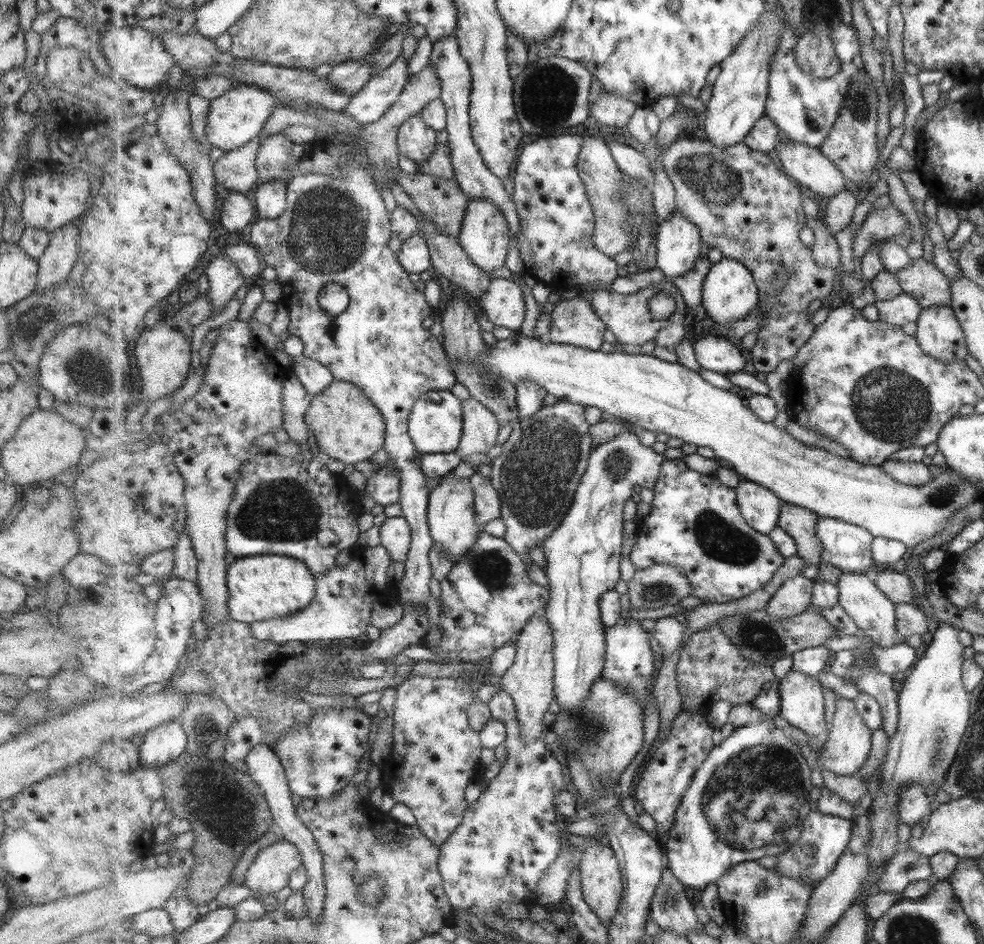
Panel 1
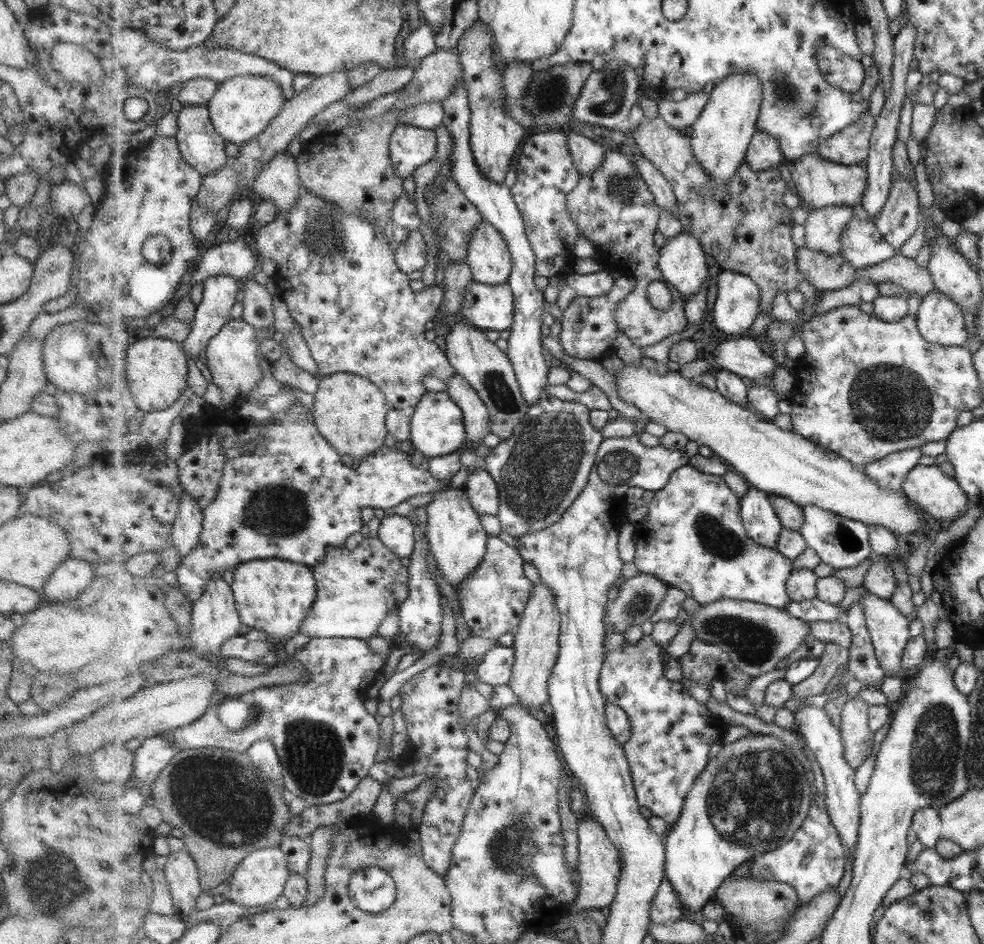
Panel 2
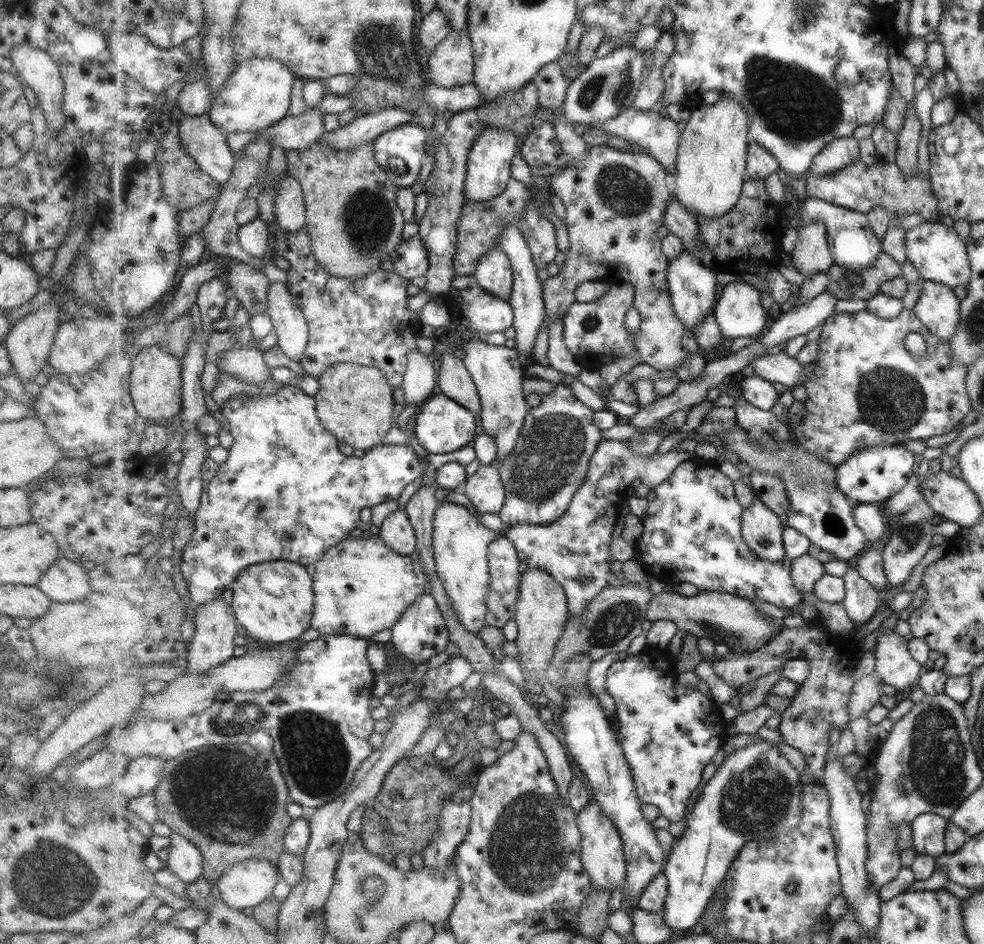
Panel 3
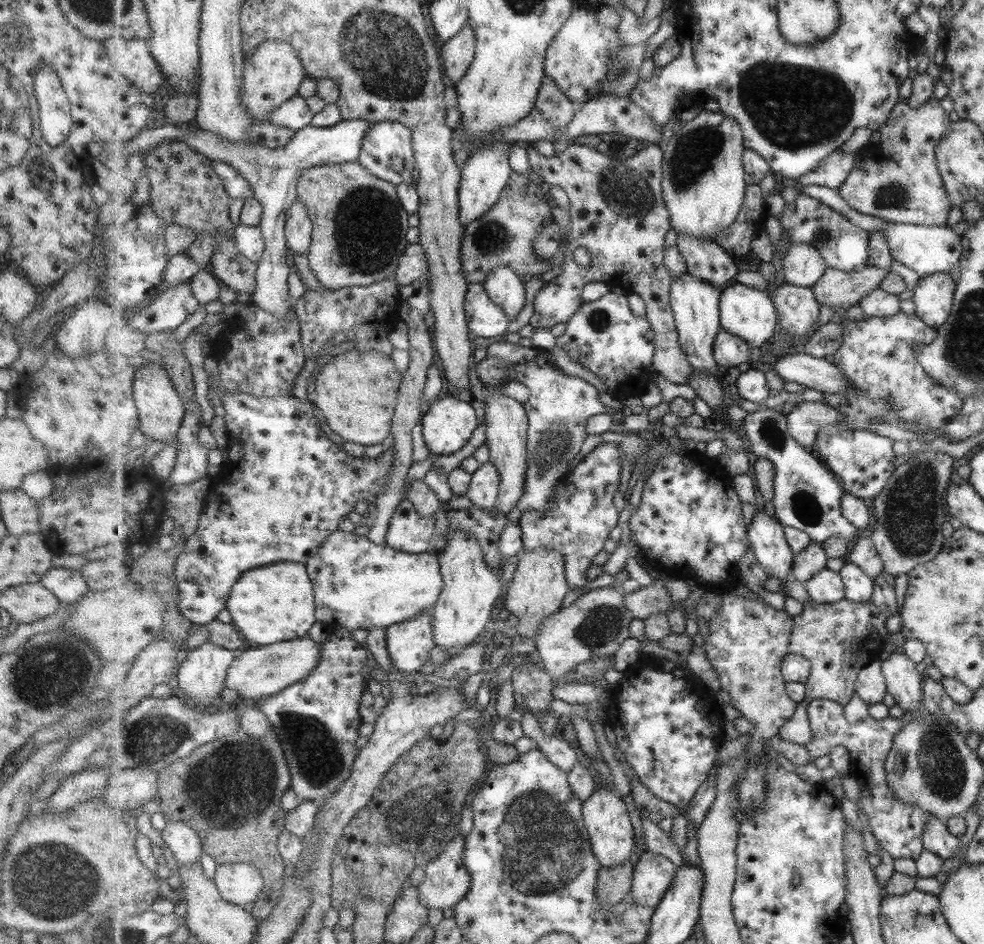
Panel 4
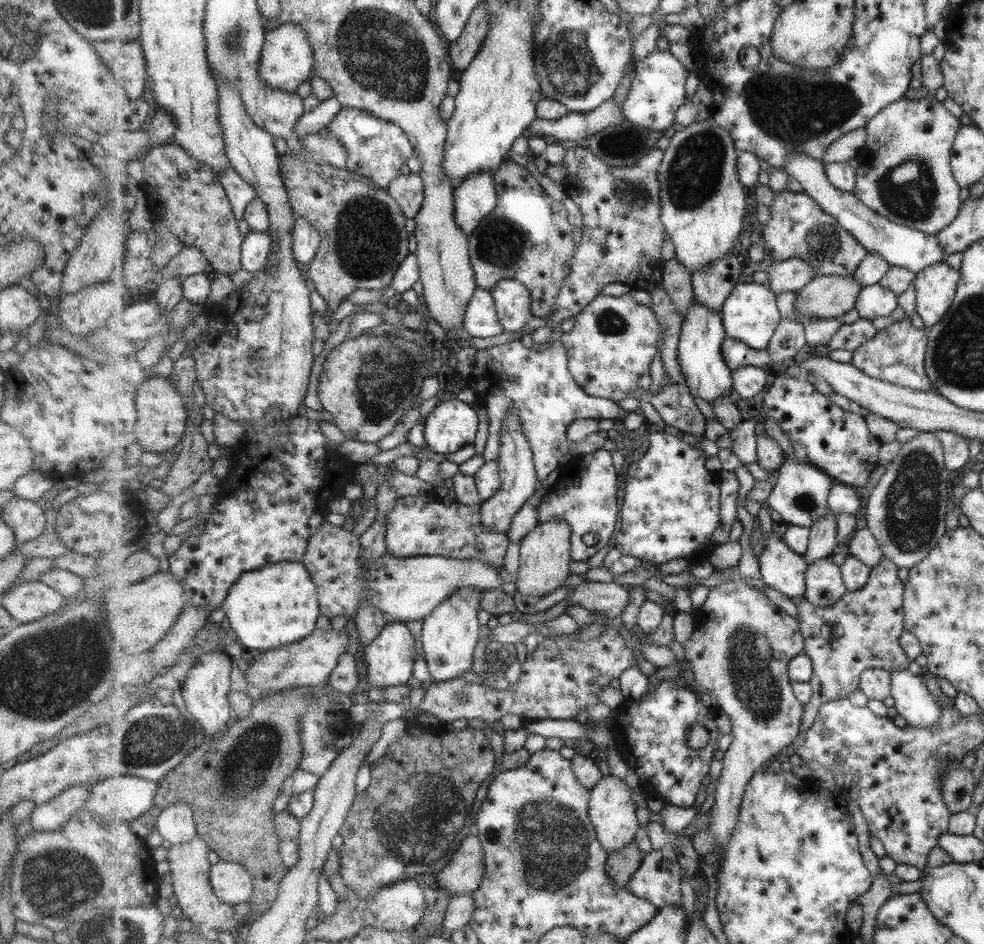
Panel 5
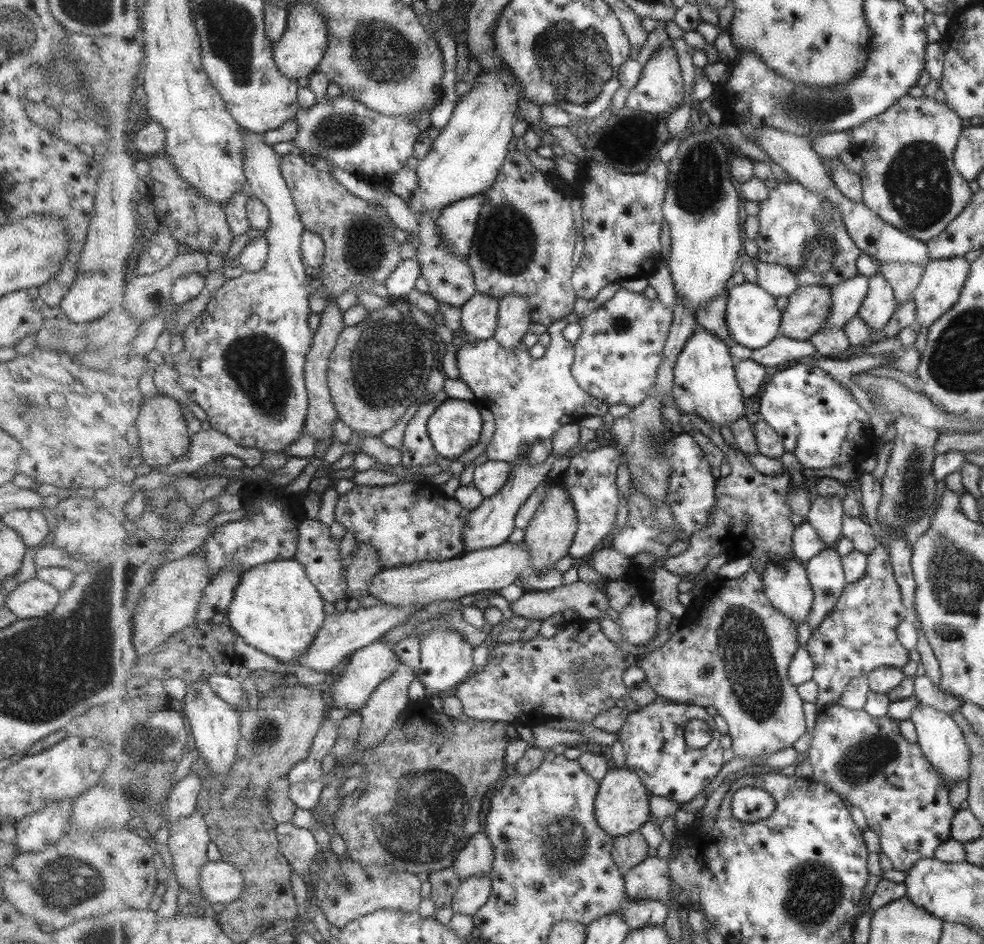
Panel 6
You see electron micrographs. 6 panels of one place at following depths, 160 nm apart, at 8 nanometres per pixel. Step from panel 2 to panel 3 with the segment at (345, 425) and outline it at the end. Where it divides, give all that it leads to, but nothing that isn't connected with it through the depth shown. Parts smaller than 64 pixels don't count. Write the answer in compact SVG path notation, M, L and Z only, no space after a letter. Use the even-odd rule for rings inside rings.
M340 362L319 379L321 388L315 396L317 414L324 427L341 443L365 452L381 445L383 436L395 425L395 400L388 378L374 366Z

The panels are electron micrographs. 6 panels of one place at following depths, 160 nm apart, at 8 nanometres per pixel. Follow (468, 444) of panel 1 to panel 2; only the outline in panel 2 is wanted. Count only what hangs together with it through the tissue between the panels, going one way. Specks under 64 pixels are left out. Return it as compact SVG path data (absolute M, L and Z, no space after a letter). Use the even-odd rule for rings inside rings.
M457 375L447 380L451 398L464 410L467 442L481 442L492 433L492 414L477 391L463 378Z

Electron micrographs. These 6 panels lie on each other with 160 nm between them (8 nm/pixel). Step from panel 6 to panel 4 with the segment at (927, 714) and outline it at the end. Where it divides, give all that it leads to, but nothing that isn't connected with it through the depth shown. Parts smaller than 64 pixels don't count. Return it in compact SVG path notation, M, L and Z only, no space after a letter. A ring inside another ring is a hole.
M904 652L892 653L888 659L882 659L883 672L888 684L888 692L895 698L895 703L903 710L915 710L921 700L923 692L924 674L917 672L917 663L910 659Z

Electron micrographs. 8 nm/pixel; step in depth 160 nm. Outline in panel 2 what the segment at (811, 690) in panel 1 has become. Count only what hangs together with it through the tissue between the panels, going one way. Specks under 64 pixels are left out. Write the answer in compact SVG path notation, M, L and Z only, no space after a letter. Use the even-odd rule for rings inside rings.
M801 705L793 714L798 730L802 732L808 747L824 770L828 788L825 794L825 805L828 807L831 822L840 830L841 838L844 840L847 850L854 848L852 855L855 858L861 824L860 802L862 794L859 794L857 784L855 784L855 769L845 758L844 738L841 736L840 728L833 724L831 716L823 710L822 706L817 708L811 705Z

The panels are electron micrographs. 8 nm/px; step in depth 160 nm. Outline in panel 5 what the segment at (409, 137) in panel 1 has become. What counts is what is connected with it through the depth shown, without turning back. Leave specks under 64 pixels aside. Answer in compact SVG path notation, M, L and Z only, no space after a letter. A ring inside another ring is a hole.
M343 108L326 131L345 145L348 152L348 169L366 176L385 190L402 175L401 168L416 151L409 136L396 123L385 121L371 115L370 112L356 108Z

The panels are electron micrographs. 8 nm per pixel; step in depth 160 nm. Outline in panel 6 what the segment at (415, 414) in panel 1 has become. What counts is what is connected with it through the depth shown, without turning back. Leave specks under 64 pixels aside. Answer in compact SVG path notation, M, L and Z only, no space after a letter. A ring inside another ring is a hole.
M447 398L428 422L435 450L447 459L456 459L481 440L483 418L476 401Z

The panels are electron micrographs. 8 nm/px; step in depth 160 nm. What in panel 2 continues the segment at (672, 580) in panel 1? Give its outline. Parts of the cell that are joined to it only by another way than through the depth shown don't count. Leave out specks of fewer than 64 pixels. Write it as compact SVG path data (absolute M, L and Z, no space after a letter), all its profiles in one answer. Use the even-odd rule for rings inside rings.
M641 573L635 578L625 580L620 584L621 593L617 597L617 601L610 601L605 610L605 622L608 626L606 628L608 630L607 635L611 631L621 631L623 633L629 626L637 626L651 620L659 606L667 599L669 587L667 583L659 580L653 574Z

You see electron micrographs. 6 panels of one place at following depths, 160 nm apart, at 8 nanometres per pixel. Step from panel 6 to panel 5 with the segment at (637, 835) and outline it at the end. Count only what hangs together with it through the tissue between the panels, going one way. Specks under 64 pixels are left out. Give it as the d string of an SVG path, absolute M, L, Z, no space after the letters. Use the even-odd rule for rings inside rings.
M634 842L617 852L611 852L607 871L612 881L621 888L628 888L633 875L642 865L644 856L639 845Z

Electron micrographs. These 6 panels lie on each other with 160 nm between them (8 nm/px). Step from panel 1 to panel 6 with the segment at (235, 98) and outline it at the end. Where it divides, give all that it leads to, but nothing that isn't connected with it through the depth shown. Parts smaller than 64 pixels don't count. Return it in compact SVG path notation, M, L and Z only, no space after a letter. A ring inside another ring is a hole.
M297 3L297 6L293 6L293 8L288 11L287 28L282 32L279 40L274 42L275 63L277 63L279 71L281 71L281 75L285 75L285 77L289 78L289 81L291 81L303 77L310 78L313 74L318 72L318 67L323 61L323 58L325 58L325 54L327 54L328 36L329 31L326 18L316 4L308 4L305 6L304 4Z

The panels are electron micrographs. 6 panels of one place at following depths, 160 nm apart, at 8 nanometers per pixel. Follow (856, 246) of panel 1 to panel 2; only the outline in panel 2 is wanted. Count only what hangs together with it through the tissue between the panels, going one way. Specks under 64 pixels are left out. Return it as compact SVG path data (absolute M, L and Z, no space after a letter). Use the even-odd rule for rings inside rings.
M899 174L885 208L873 220L894 247L901 248L917 232L919 214L916 186L906 176Z

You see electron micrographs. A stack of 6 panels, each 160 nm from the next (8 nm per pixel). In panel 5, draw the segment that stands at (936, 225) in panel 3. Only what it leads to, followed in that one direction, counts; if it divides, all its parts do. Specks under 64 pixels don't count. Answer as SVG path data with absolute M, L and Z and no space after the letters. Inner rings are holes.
M796 152L788 164L783 166L783 170L802 185L804 194L815 199L821 208L832 214L845 230L866 246L869 253L883 255L891 266L905 267L915 273L921 273L928 266L938 264L945 259L945 250L936 235L925 234L913 227L893 222L885 215L869 209L869 206L866 206L855 194L837 189L826 175L824 166L824 162L819 162L808 154Z

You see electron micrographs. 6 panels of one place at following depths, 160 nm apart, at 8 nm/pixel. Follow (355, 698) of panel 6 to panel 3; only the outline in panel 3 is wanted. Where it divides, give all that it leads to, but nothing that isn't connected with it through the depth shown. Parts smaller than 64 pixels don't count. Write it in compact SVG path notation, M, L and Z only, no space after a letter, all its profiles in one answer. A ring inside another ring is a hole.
M423 594L421 598L417 598L417 602L409 608L404 616L401 616L400 622L397 622L392 631L391 642L393 642L394 648L412 660L415 665L426 663L429 658L443 652L450 640L448 623L441 613L437 600L431 594Z

